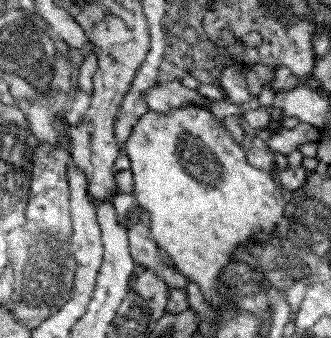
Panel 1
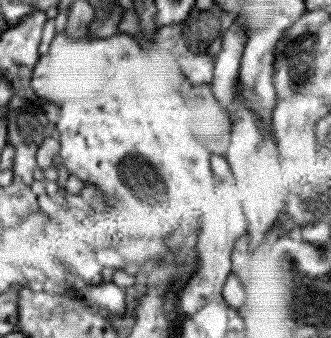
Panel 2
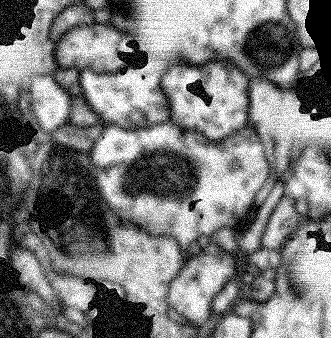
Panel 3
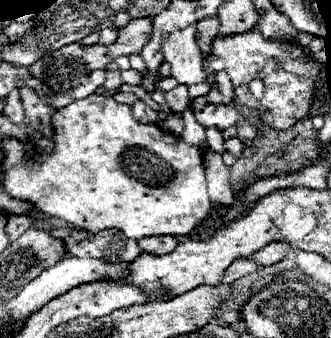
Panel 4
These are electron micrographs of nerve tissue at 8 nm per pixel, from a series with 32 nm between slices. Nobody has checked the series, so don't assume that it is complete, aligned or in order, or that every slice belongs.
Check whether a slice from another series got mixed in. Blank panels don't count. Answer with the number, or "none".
3

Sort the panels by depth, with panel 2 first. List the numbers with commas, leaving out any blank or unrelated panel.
2, 4, 1

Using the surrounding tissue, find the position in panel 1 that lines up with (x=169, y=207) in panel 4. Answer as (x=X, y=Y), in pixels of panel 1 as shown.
(x=158, y=153)

